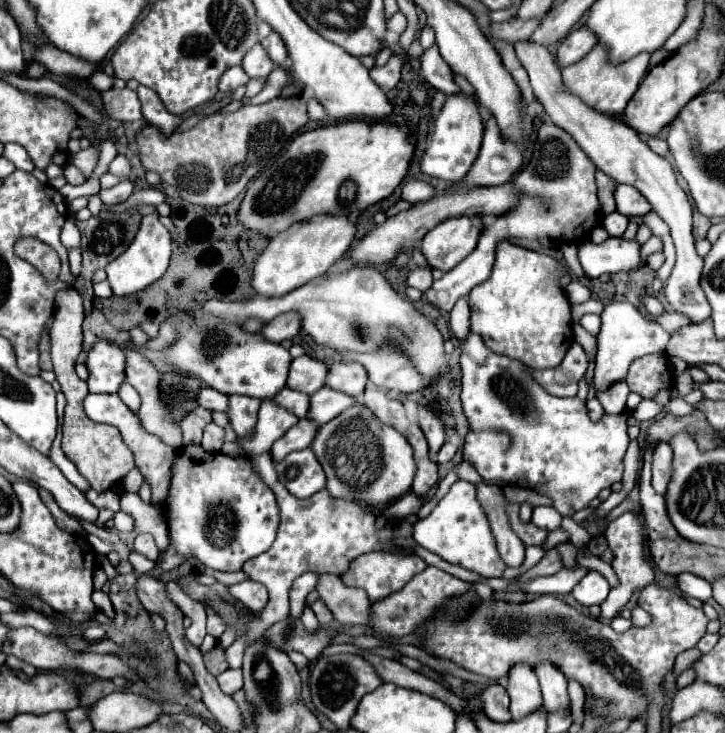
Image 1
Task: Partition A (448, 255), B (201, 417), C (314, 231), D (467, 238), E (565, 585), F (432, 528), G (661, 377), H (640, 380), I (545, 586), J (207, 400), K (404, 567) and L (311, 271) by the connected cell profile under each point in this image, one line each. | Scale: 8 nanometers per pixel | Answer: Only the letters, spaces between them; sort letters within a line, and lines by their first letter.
A D
B
C L
E I
F
G H
J
K

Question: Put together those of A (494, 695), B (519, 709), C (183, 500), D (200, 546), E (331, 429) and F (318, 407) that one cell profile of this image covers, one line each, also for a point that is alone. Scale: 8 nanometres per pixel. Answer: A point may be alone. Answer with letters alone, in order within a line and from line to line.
A
B
C D
E
F

